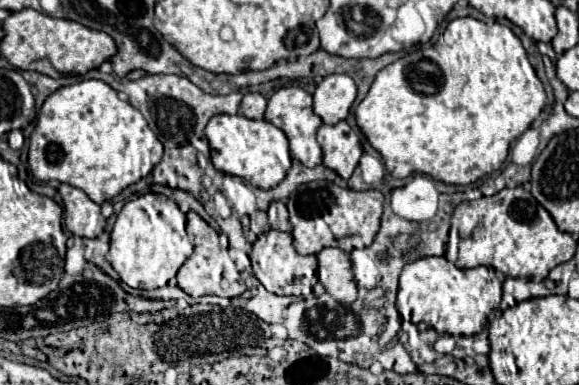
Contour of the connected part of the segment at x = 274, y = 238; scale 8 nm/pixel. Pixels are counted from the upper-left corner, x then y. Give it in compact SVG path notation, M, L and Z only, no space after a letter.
M271 228L265 234L261 234L255 240L249 258L251 258L253 272L255 272L257 280L273 294L279 294L279 296L309 296L311 288L319 282L319 278L317 278L317 258L299 254L293 248L291 234L287 234L287 232L279 232L279 230Z

